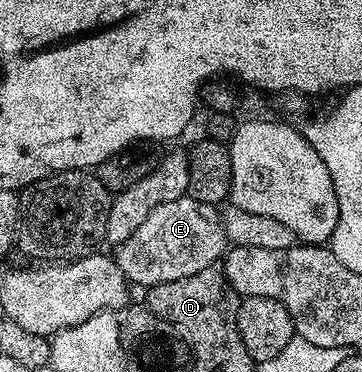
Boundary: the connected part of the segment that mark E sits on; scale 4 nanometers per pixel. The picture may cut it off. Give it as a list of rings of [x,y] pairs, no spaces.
[[[187,195],[174,202],[162,202],[162,206],[150,210],[150,218],[146,218],[146,222],[142,222],[142,226],[138,226],[138,230],[134,230],[134,234],[115,249],[114,259],[129,285],[141,284],[141,289],[147,290],[156,284],[197,276],[202,270],[213,267],[225,252],[226,237],[221,213],[213,205],[203,204]]]

